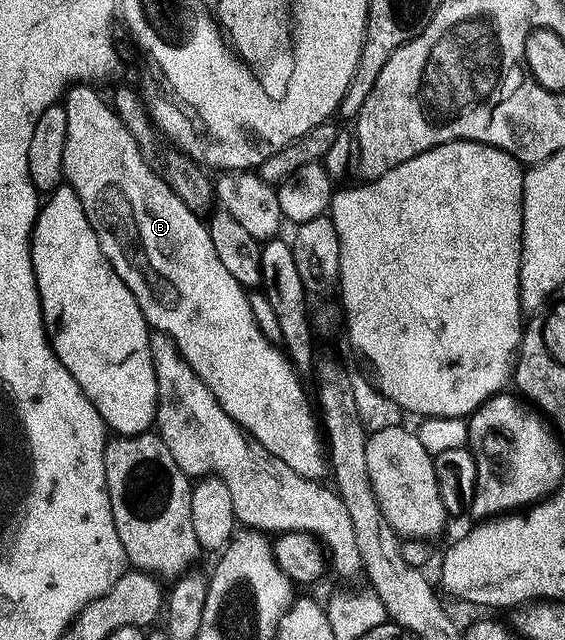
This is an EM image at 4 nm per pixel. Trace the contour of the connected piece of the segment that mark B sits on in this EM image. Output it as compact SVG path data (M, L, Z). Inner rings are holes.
M75 84L69 87L64 95L64 105L68 116L68 136L64 140L62 176L65 185L70 186L76 192L76 196L80 196L80 204L84 204L84 216L88 216L88 224L92 224L92 228L96 232L96 240L100 240L100 248L104 252L104 256L108 256L108 260L114 271L120 276L120 280L124 280L124 284L128 284L132 296L136 296L147 323L155 331L167 333L176 342L176 347L180 348L184 360L188 360L188 364L194 369L196 376L200 376L200 380L204 380L204 384L208 384L212 396L216 396L216 400L220 400L220 408L224 408L224 412L228 412L228 416L232 416L232 420L237 426L241 426L247 435L265 450L272 452L272 456L280 456L280 460L284 460L284 464L288 464L288 468L292 468L292 472L311 480L325 479L325 474L326 477L328 474L328 458L324 453L324 438L320 433L320 422L316 417L311 395L310 398L306 395L306 390L302 387L303 379L294 369L294 363L275 343L269 342L260 332L260 328L252 316L247 291L224 269L224 264L220 264L220 260L216 256L216 248L212 248L209 225L193 210L190 210L188 204L184 204L184 200L180 200L180 196L176 196L176 192L172 192L172 188L168 188L168 184L164 184L164 180L160 180L160 176L156 176L156 172L152 172L152 168L148 168L136 140L132 140L132 132L128 132L126 125L119 120L113 105L107 99L105 102L94 90L97 89L90 84Z

